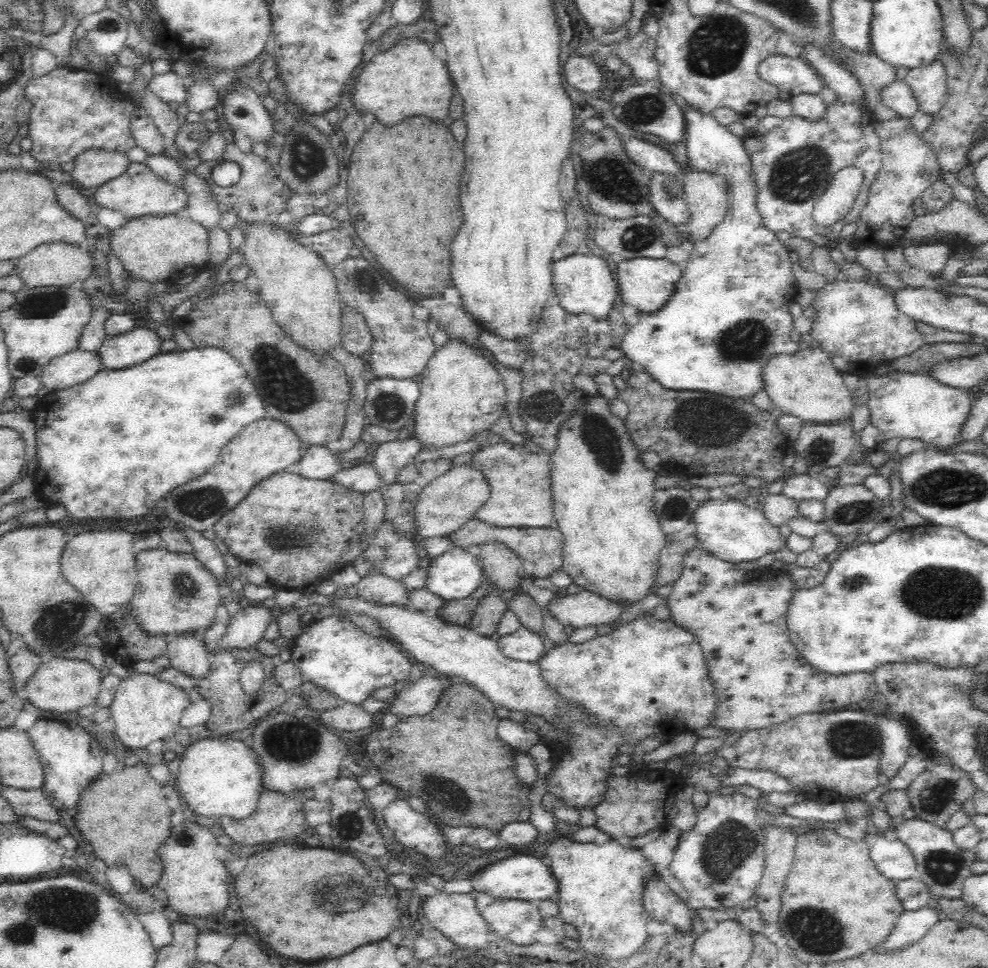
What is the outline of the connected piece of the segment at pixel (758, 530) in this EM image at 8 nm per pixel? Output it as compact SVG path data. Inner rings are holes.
M714 499L699 504L694 512L694 528L702 550L722 561L737 564L758 561L788 546L787 537L780 532L779 526L767 516L766 511L748 507L742 502L729 499Z

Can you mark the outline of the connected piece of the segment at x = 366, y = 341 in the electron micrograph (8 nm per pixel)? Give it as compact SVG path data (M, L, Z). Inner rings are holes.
M348 306L341 307L339 340L357 357L370 348L371 336L363 316Z

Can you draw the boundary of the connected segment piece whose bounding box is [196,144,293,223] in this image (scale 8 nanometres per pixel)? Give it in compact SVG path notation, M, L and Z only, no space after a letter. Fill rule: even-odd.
M236 144L229 145L228 148L226 148L226 152L224 152L219 159L202 161L202 163L196 167L196 171L206 178L209 188L214 195L214 201L217 202L219 211L234 203L239 218L245 223L262 219L264 219L264 221L278 220L278 216L284 209L286 200L293 195L290 189L288 189L288 186L279 178L276 167L262 160L253 152L242 152ZM221 162L233 162L240 167L241 176L236 184L224 187L219 186L212 180L212 176L210 176L210 174L212 174L212 168Z

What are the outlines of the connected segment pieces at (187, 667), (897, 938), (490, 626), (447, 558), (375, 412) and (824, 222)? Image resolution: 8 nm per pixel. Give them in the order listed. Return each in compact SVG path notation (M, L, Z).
M204 628L168 634L167 656L174 668L198 678L204 676L211 668L212 660Z
M930 905L919 908L918 910L909 910L902 912L894 932L890 932L886 946L896 948L898 944L908 944L910 940L918 940L924 936L934 924L941 921L940 910L934 909Z
M491 595L480 602L469 624L478 634L490 637L497 632L507 609L507 602L501 595Z
M453 546L432 558L427 590L449 602L471 596L481 586L485 575L480 563L479 557Z
M376 378L367 384L366 390L364 412L367 416L368 426L380 426L390 432L414 429L416 402L420 398L421 392L419 383L414 382L413 379Z
M844 168L838 172L834 183L814 203L811 214L814 222L822 228L838 224L851 210L862 180L864 177L857 168Z

